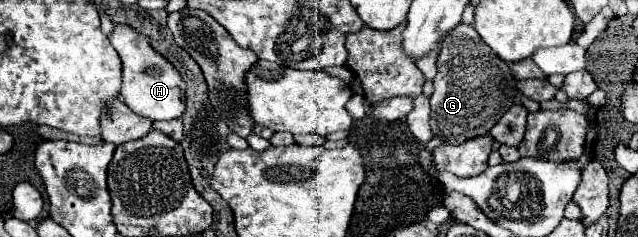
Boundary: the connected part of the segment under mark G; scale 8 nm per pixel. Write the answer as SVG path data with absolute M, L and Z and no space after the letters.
M458 24L446 34L440 56L436 62L438 74L434 78L434 94L430 96L430 126L432 140L426 144L434 150L440 144L462 144L480 134L488 134L490 128L516 104L518 88L508 66L484 46L476 30L466 24Z

